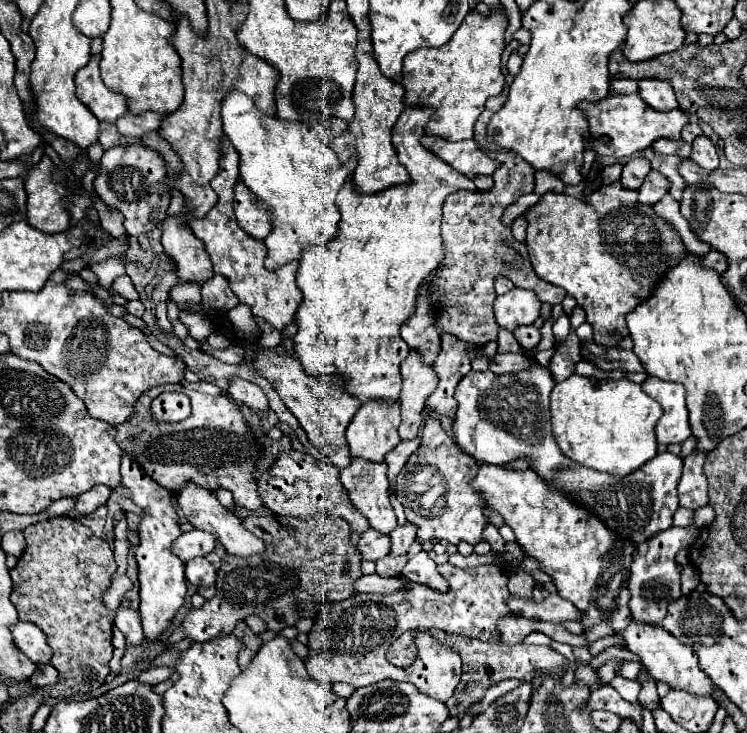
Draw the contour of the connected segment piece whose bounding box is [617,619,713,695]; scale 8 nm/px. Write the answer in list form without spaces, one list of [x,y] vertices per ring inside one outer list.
[[[631,619],[629,627],[617,635],[625,641],[629,651],[633,651],[635,655],[641,657],[643,665],[649,669],[649,675],[655,681],[665,681],[673,689],[683,689],[683,691],[689,691],[695,695],[711,695],[713,683],[699,669],[699,661],[697,661],[695,651],[691,647],[685,647],[683,643],[679,643],[663,627],[659,627],[659,625],[637,625],[637,621]]]

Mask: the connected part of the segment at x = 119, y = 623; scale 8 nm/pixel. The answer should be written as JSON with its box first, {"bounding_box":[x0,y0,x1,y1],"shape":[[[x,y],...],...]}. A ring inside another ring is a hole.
{"bounding_box":[115,607,143,645],"shape":[[[121,607],[115,615],[115,627],[125,633],[127,643],[139,645],[143,641],[143,629],[141,629],[141,617],[137,609]]]}

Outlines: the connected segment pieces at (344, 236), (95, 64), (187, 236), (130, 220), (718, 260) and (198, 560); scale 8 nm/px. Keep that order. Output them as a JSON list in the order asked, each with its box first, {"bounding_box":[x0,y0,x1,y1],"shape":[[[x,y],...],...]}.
[{"bounding_box":[295,103,475,401],"shape":[[[405,103],[405,109],[392,130],[392,143],[397,149],[399,162],[409,171],[411,181],[377,193],[359,193],[353,179],[349,177],[337,195],[341,221],[335,239],[327,245],[305,249],[297,269],[297,287],[303,293],[303,301],[297,309],[299,327],[295,335],[295,353],[309,375],[343,377],[347,381],[349,393],[361,401],[399,399],[399,363],[411,351],[409,345],[405,345],[405,341],[399,337],[399,329],[415,313],[417,291],[425,277],[445,259],[445,247],[441,241],[441,207],[453,191],[475,189],[469,177],[455,173],[451,165],[445,165],[445,161],[421,145],[423,129],[431,115],[433,107],[413,107]]]},{"bounding_box":[75,57,129,123],"shape":[[[93,57],[83,69],[77,71],[75,87],[77,99],[83,101],[99,121],[115,123],[121,115],[129,113],[127,97],[109,91],[99,77],[99,57]]]},{"bounding_box":[161,217,213,281],"shape":[[[167,217],[163,221],[161,243],[165,253],[177,265],[181,281],[207,281],[213,275],[209,253],[203,249],[203,243],[191,233],[189,227],[181,227],[179,219]]]},{"bounding_box":[95,145,169,235],"shape":[[[127,145],[127,147],[111,147],[101,157],[101,173],[95,179],[95,191],[105,201],[105,205],[115,207],[125,215],[125,229],[129,235],[141,235],[151,231],[155,225],[151,221],[151,213],[159,209],[161,217],[169,207],[169,189],[165,187],[167,169],[163,157],[145,147],[145,145]]]},{"bounding_box":[701,251,729,273],"shape":[[[709,251],[707,255],[703,255],[701,263],[703,263],[703,267],[715,269],[717,273],[725,273],[725,267],[729,267],[727,261],[725,261],[725,255],[723,253],[717,253],[717,251]]]},{"bounding_box":[185,557,215,587],"shape":[[[195,557],[185,565],[185,577],[193,585],[209,587],[215,583],[215,567],[205,557]]]}]

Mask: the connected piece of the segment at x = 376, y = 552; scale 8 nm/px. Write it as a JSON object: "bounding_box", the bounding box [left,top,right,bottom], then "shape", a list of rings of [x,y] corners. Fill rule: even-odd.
{"bounding_box":[357,529,389,561],"shape":[[[369,529],[361,535],[361,541],[357,545],[363,559],[377,561],[385,555],[389,555],[389,537],[385,533],[377,533],[375,529]]]}

